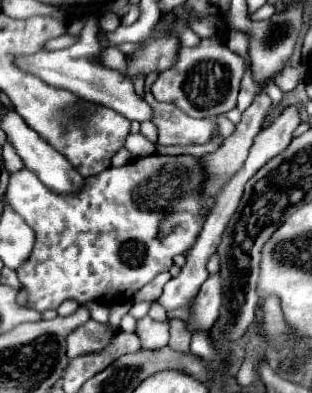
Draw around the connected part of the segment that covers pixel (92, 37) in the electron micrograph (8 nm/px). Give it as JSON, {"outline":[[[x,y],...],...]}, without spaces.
{"outline":[[[88,16],[86,26],[80,32],[80,40],[74,46],[70,46],[66,50],[58,50],[58,52],[42,50],[32,56],[24,56],[24,58],[20,58],[20,66],[26,72],[42,78],[46,84],[50,84],[54,88],[64,88],[68,92],[74,92],[80,98],[90,98],[90,102],[94,102],[94,104],[102,104],[102,106],[108,106],[108,108],[120,112],[130,122],[132,120],[138,120],[138,122],[152,120],[152,106],[136,94],[132,82],[128,78],[124,78],[120,72],[106,68],[100,62],[100,54],[104,52],[104,48],[100,46],[100,42],[96,38],[98,30],[100,30],[98,18]]]}

